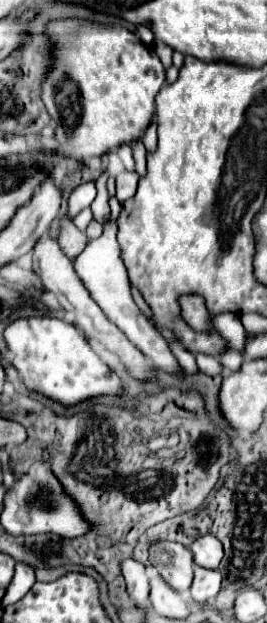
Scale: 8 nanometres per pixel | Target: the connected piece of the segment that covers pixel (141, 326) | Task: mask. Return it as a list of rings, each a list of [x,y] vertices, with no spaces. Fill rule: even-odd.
[[[110,198],[110,214],[107,222],[103,224],[103,236],[97,240],[91,240],[85,250],[77,256],[75,260],[75,272],[77,276],[83,280],[83,284],[89,288],[92,298],[97,302],[98,306],[105,312],[105,316],[119,326],[121,332],[125,332],[125,336],[145,354],[153,360],[153,364],[169,374],[179,374],[181,366],[177,364],[177,358],[171,354],[171,350],[167,348],[165,340],[161,338],[161,334],[147,322],[147,318],[141,314],[141,310],[137,308],[137,304],[131,298],[131,290],[129,290],[129,276],[125,270],[125,264],[121,260],[121,248],[117,244],[117,216],[119,216],[119,202],[115,198]]]

